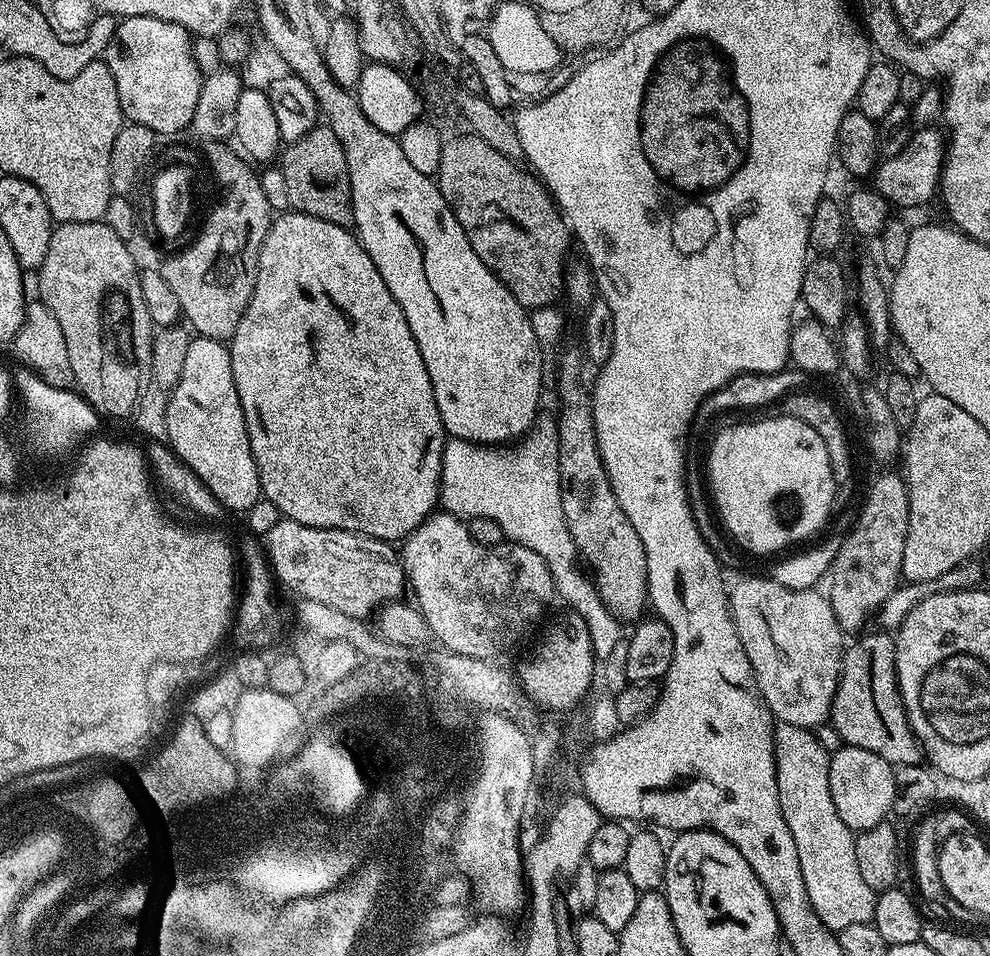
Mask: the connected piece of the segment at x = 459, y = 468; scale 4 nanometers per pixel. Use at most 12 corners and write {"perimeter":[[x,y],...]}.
{"perimeter":[[557,417],[507,446],[448,436],[440,504],[546,562],[597,661],[621,621],[580,570]]}

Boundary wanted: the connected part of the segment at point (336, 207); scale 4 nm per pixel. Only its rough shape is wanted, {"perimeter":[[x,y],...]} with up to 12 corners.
{"perimeter":[[332,128],[287,145],[291,211],[353,227],[346,150]]}

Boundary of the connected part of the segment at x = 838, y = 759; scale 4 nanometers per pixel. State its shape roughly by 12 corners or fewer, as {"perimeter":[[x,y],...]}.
{"perimeter":[[843,746],[830,798],[853,834],[893,815],[896,768]]}

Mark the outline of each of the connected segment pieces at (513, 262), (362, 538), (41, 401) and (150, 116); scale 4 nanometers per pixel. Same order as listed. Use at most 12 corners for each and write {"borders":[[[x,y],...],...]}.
{"borders":[[[445,139],[438,183],[474,254],[555,305],[570,229],[527,167]],[[282,518],[275,579],[367,619],[406,590],[387,542]],[[15,373],[43,462],[75,453],[102,423],[79,391]],[[126,16],[106,63],[133,124],[189,127],[193,37]]]}

